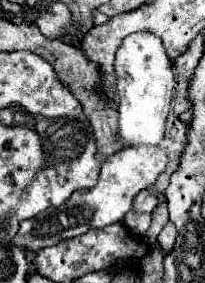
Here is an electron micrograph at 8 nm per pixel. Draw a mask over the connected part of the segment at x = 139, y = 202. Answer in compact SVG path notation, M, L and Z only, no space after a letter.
M140 191L133 200L132 209L136 211L150 211L150 207L156 205L156 195L152 195L150 191Z

